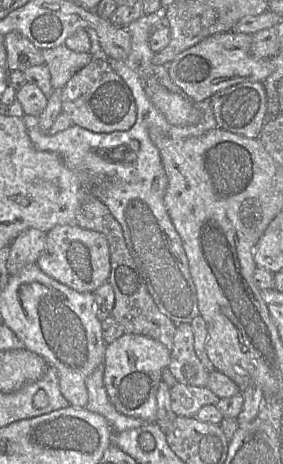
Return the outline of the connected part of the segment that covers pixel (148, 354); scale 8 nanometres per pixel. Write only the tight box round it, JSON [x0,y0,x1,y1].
[103,334,170,422]

